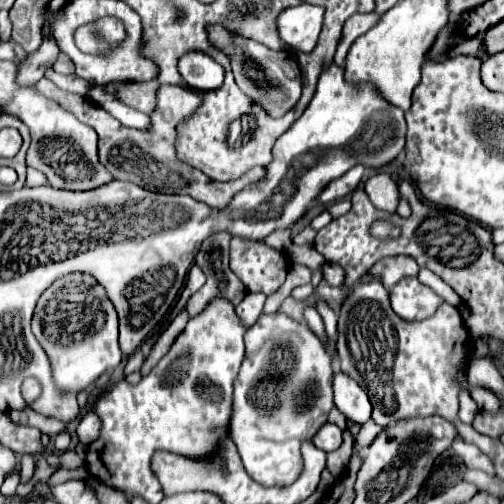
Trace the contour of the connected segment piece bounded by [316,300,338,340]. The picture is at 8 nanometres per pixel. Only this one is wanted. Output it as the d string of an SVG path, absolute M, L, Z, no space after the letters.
M318 300L316 309L324 322L327 336L332 339L337 339L337 314L327 305L324 300Z

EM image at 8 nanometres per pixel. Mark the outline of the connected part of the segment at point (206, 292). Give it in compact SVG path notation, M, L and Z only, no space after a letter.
M219 232L203 242L203 248L197 252L195 264L203 270L207 282L195 296L191 296L187 304L189 316L199 314L215 296L225 296L235 306L243 300L243 284L229 268L229 240L229 234Z

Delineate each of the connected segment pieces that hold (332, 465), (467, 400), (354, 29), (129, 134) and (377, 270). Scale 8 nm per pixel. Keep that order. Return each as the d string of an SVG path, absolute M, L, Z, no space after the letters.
M345 430L343 432L343 444L339 446L339 450L327 453L326 467L335 478L338 478L345 472L347 462L351 458L351 450L353 450L353 438Z
M461 390L459 394L459 420L465 424L471 424L477 414L477 404L469 396L469 390Z
M369 12L369 14L355 14L351 16L345 24L343 24L343 32L341 32L341 40L337 44L337 52L335 52L335 62L339 66L345 64L345 56L347 56L347 50L351 48L351 44L361 36L365 34L369 28L373 28L375 24L379 22L379 16Z
M43 78L41 84L35 86L39 92L45 92L47 98L55 100L59 106L63 106L65 110L73 112L75 118L87 126L91 126L97 136L99 136L99 162L109 170L109 174L115 180L123 180L123 182L133 182L145 190L151 192L163 192L163 194L189 194L195 200L201 200L217 210L223 210L231 198L243 190L243 186L257 182L263 176L263 168L253 166L251 170L247 170L241 178L231 180L231 182L215 182L209 176L205 176L201 170L183 164L181 160L175 158L175 150L173 150L173 138L175 138L175 126L185 120L189 114L195 112L195 106L199 106L199 96L193 90L181 88L181 86L159 86L159 94L157 94L157 106L155 106L155 126L149 130L135 130L135 128L119 128L119 120L113 118L111 114L107 114L105 110L97 108L93 102L89 102L83 96L77 94L69 94L59 90L51 80Z
M389 256L379 260L371 268L371 276L381 276L383 284L391 288L395 282L399 282L405 276L417 276L419 266L411 256Z

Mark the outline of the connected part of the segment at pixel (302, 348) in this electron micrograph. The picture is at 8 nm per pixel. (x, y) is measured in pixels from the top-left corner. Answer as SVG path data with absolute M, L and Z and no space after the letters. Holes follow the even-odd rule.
M301 324L301 330L273 330L263 338L259 348L253 342L247 344L245 360L235 378L233 416L229 424L231 438L253 480L263 486L287 486L295 482L303 470L303 458L299 452L301 442L315 436L333 408L331 354L307 324ZM271 352L293 352L295 364L285 378L261 380L267 374ZM273 384L277 384L277 394Z

